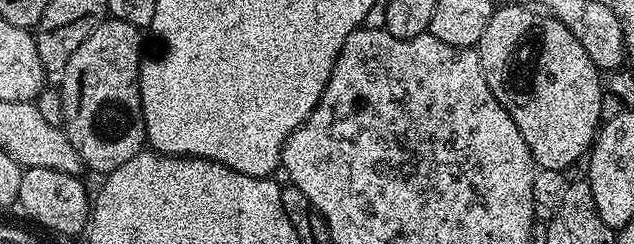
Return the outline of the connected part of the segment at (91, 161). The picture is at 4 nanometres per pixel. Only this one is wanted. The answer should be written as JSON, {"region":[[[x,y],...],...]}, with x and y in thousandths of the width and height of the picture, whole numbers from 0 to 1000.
{"region":[[[172,66],[159,102],[142,127],[142,160],[110,225],[104,275],[93,303],[91,361],[98,406],[101,488],[98,525],[110,586],[117,586],[117,619],[123,619],[128,664],[139,676],[156,717],[178,709],[199,652],[211,652],[229,607],[227,475],[224,471],[224,406],[221,402],[221,217],[222,123],[205,94],[192,94],[192,78]]]}

